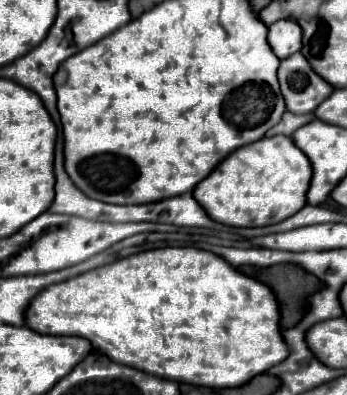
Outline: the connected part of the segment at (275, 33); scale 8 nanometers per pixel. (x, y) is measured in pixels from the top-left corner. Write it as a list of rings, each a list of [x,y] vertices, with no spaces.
[[[291,19],[275,21],[269,25],[267,43],[279,59],[285,59],[301,49],[301,27]]]

